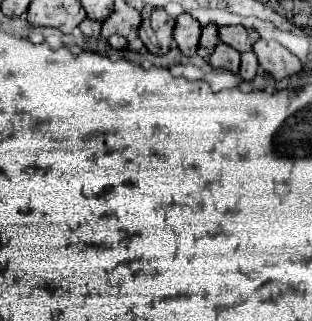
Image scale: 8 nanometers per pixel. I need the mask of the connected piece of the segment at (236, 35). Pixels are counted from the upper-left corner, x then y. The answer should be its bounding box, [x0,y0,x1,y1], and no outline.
[220,25,258,53]

